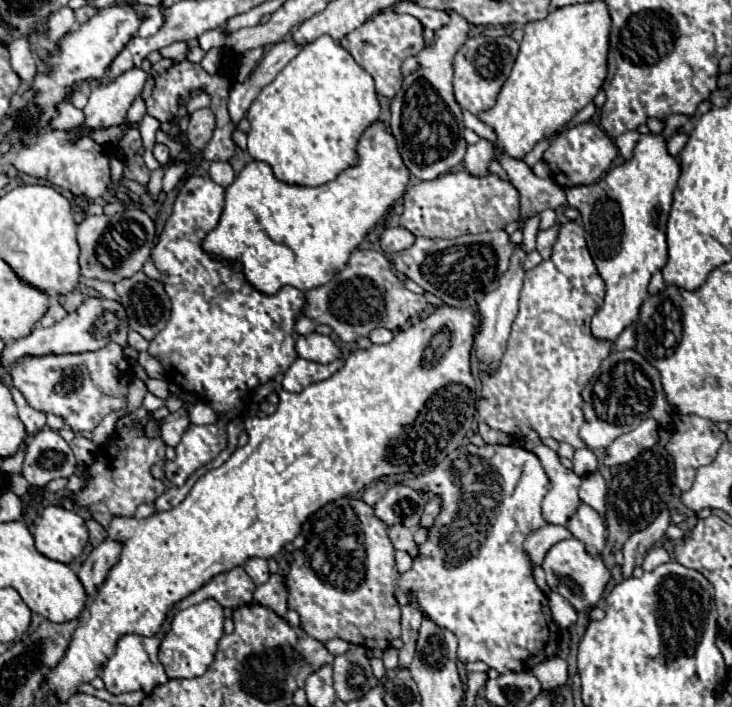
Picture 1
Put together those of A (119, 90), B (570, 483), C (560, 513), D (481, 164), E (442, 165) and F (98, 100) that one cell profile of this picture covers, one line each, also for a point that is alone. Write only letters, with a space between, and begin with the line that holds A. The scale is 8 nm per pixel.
A F
B C
D
E

